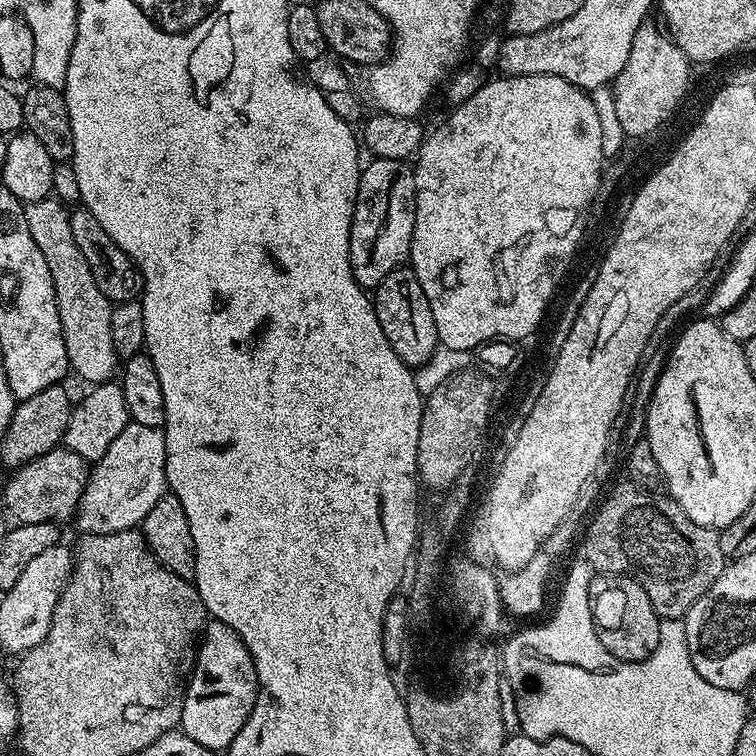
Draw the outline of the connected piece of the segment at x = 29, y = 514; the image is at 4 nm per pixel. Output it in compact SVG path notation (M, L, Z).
M57 446L11 473L12 478L4 492L4 506L17 523L38 525L39 522L46 521L55 524L66 519L69 521L78 509L89 473L88 462L77 452Z

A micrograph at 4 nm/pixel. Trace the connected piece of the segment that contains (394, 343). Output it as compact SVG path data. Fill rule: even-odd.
M412 267L395 268L386 274L386 278L382 278L374 290L374 303L378 326L382 326L382 334L386 334L386 342L390 342L394 354L398 354L398 358L402 358L409 368L421 368L436 353L440 339L434 326L430 302L426 302L426 294L422 294L422 282L418 282Z

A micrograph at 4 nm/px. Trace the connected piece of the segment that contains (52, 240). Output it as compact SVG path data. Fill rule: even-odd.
M49 198L24 205L24 213L30 234L34 242L38 242L38 250L42 250L46 266L50 266L58 318L62 322L62 338L66 342L68 367L82 379L89 380L89 385L109 383L115 377L112 375L118 372L112 333L114 304L106 298L106 294L102 294L102 290L98 290L98 282L94 282L94 274L90 274L90 266L86 258L82 258L78 242L74 242L74 234L70 231L69 209L60 200Z

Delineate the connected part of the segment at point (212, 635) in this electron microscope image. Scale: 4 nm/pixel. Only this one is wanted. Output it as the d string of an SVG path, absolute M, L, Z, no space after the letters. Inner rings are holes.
M220 620L205 623L198 641L196 663L184 690L180 728L214 754L227 750L254 710L260 683L246 642Z

